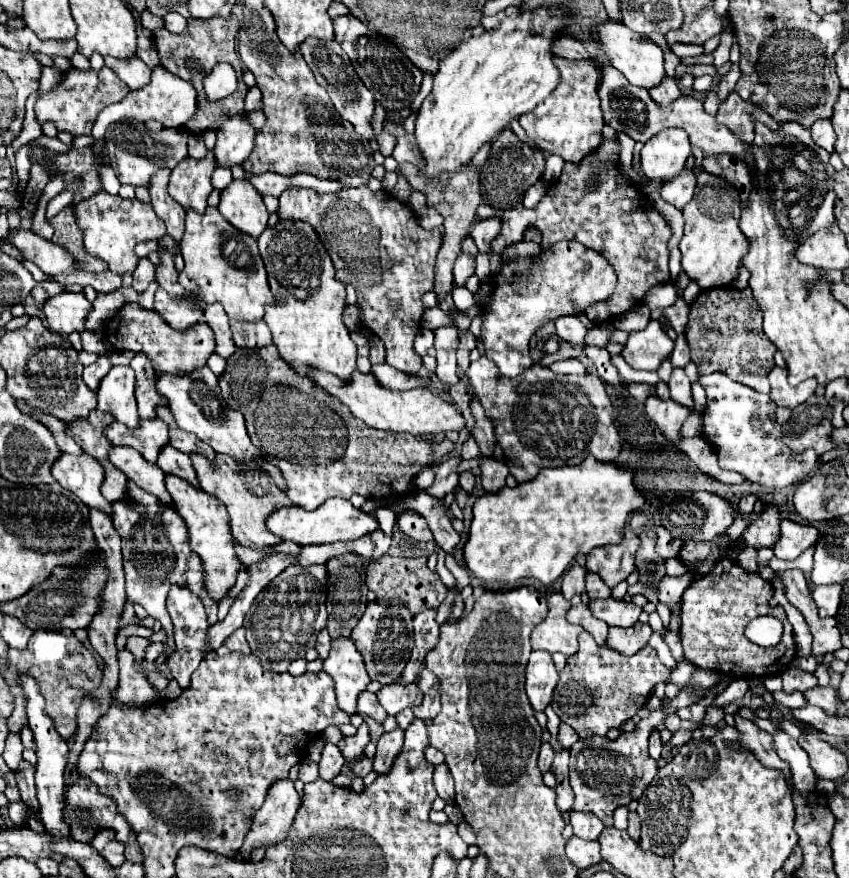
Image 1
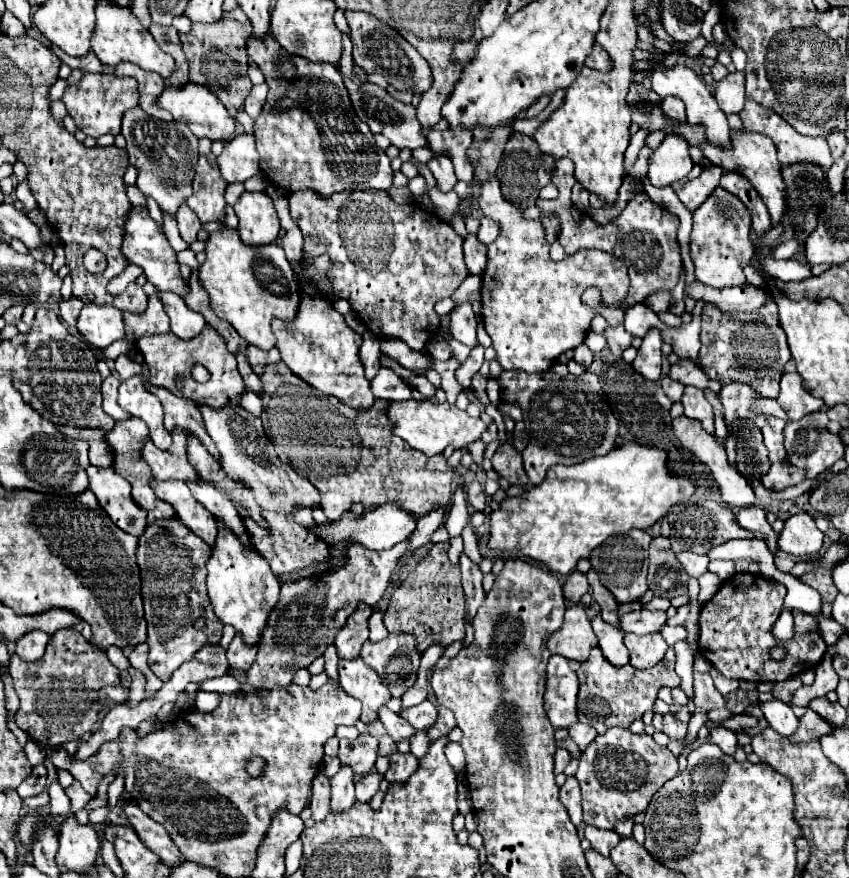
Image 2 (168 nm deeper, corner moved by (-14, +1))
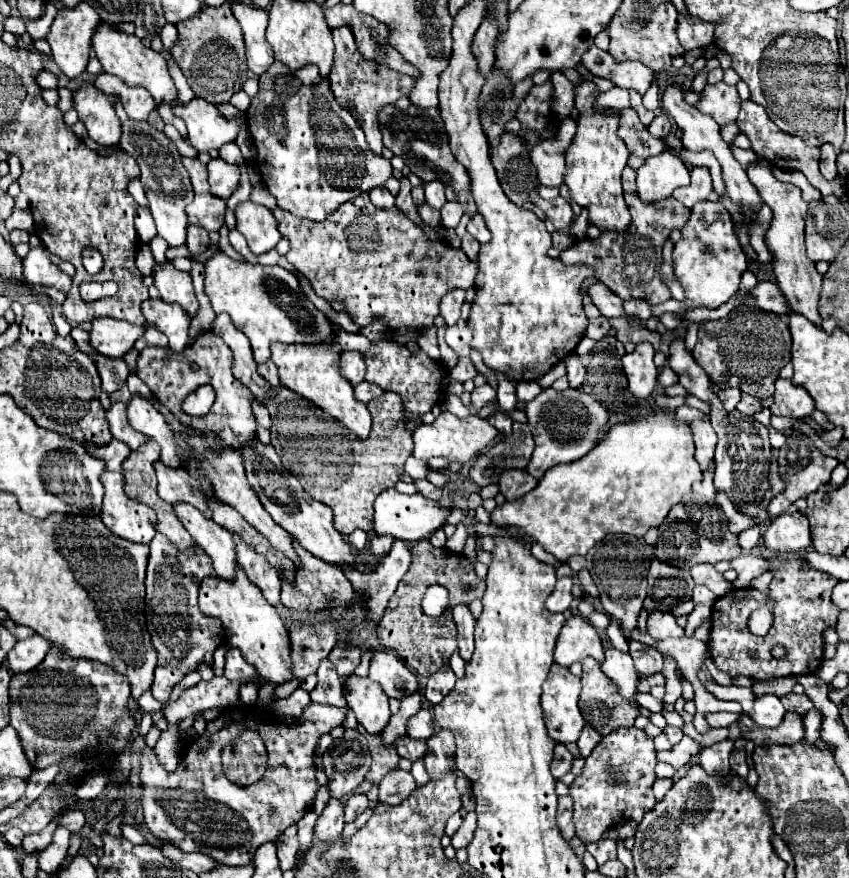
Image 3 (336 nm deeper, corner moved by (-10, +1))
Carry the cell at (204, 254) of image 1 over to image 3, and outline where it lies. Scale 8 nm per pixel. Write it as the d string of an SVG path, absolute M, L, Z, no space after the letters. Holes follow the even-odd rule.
M218 252L214 258L206 262L206 282L204 290L210 296L212 308L216 314L228 312L232 322L236 324L238 330L242 330L254 352L254 360L258 364L264 364L270 360L270 344L272 342L282 342L282 344L332 344L334 342L334 332L330 320L308 300L306 292L300 288L300 282L284 268L280 266L262 266L262 264L242 264L226 254Z

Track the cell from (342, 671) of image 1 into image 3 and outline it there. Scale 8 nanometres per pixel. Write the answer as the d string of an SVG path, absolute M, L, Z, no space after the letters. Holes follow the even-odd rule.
M352 674L352 678L346 678L348 682L348 694L346 702L348 708L356 712L358 722L366 728L368 734L382 734L382 730L390 722L390 708L388 708L388 696L380 688L378 682L372 682L370 678L358 678Z

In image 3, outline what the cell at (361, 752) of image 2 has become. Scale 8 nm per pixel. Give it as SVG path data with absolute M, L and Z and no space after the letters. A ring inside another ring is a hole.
M358 766L358 768L352 768L350 772L334 772L332 778L330 778L330 784L328 784L328 790L330 790L330 796L336 798L336 800L342 800L346 798L348 794L352 794L364 780L366 772L368 772L370 766Z

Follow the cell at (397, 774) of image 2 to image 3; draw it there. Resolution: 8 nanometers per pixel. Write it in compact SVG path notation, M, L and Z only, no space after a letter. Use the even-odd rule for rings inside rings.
M396 768L396 770L388 772L384 776L384 780L380 782L378 800L384 804L392 804L392 806L402 804L408 798L408 794L414 792L414 788L416 788L416 782L414 782L412 774Z

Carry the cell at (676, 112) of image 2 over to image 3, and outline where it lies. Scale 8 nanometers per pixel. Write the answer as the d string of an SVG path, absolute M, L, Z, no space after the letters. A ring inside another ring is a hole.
M658 114L652 120L652 124L648 126L648 132L654 134L654 136L658 136L658 138L666 138L670 134L670 130L672 130L672 124L670 124L670 120L668 120L666 114Z

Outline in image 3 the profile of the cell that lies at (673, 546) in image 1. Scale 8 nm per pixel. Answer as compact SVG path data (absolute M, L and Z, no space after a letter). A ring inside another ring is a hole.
M712 564L692 566L690 574L692 574L692 578L694 578L696 584L702 584L702 586L710 588L718 598L726 596L732 590L732 582L728 582L720 572L716 572Z

